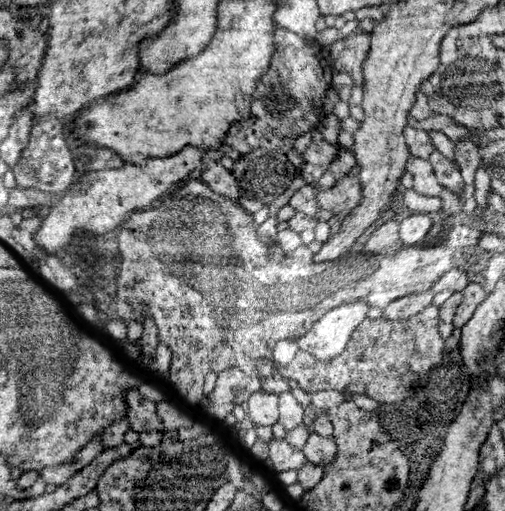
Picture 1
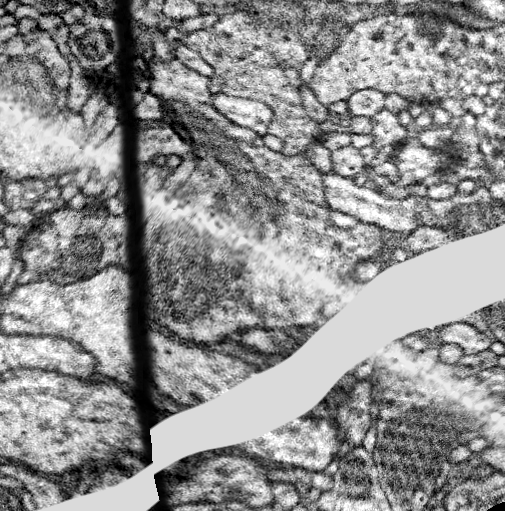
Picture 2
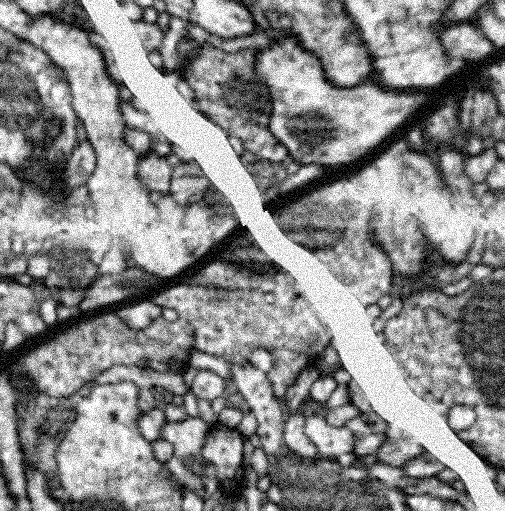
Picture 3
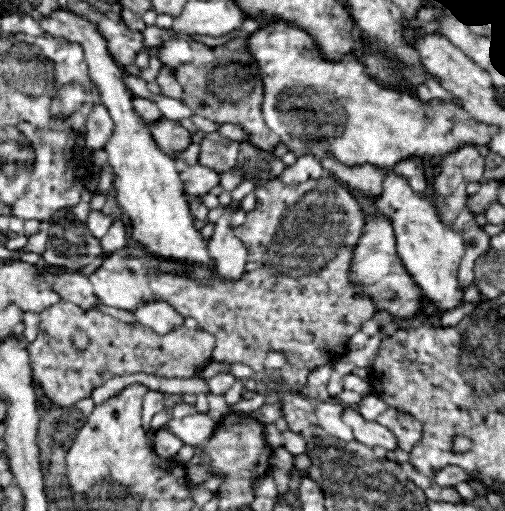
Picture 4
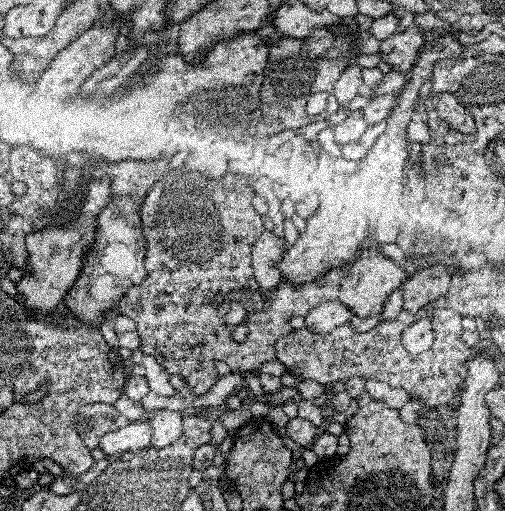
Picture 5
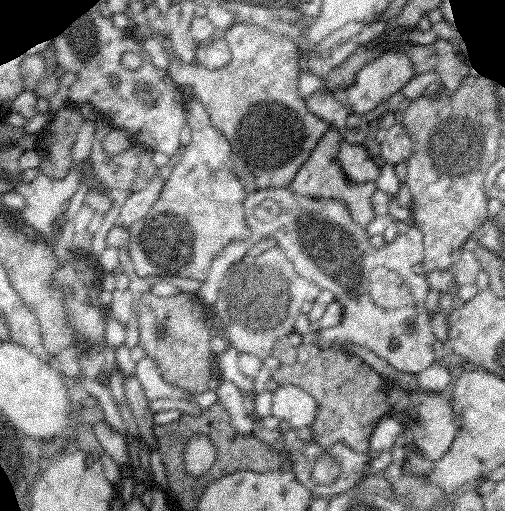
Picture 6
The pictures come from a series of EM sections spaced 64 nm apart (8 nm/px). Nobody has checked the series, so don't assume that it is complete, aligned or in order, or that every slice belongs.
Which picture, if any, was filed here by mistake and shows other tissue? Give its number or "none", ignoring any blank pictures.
6

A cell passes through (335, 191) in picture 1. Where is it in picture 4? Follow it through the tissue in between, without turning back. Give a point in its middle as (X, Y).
(198, 180)

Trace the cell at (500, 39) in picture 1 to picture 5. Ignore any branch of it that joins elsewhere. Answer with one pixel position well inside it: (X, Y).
(494, 43)

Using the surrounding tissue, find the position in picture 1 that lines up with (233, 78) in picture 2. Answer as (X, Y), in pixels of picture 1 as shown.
(373, 339)

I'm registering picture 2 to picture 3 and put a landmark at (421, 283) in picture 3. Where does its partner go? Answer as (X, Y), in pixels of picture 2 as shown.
(356, 394)

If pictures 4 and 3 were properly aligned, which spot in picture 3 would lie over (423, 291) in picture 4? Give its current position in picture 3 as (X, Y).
(436, 261)

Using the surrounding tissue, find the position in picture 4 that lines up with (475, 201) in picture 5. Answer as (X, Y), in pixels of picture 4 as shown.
(41, 203)

